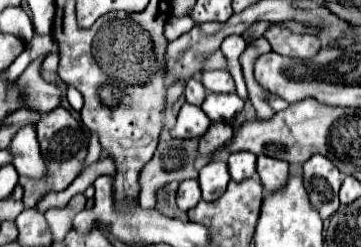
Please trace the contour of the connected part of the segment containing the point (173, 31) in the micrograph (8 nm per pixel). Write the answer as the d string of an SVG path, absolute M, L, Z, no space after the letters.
M170 17L168 23L166 23L164 33L166 33L166 39L168 39L168 41L174 41L174 39L178 39L180 35L188 33L192 27L194 27L194 21L192 21L190 17Z

